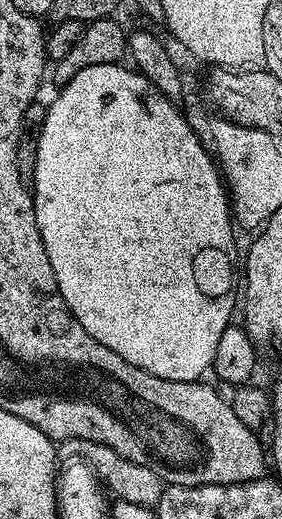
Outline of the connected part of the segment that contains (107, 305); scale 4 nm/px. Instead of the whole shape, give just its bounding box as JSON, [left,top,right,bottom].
[32,62,235,382]

